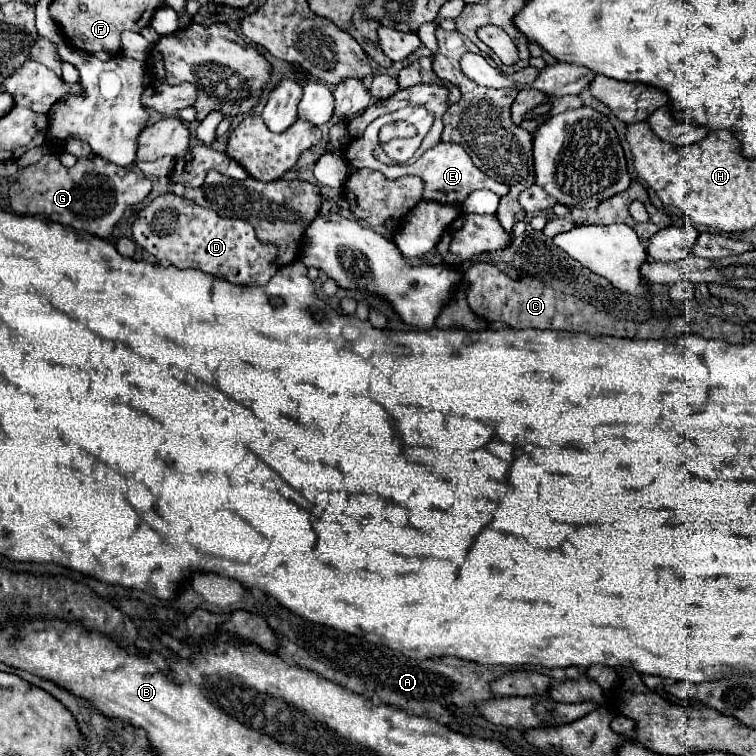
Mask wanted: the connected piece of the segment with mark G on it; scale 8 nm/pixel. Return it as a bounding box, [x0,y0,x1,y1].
[9,154,151,238]

